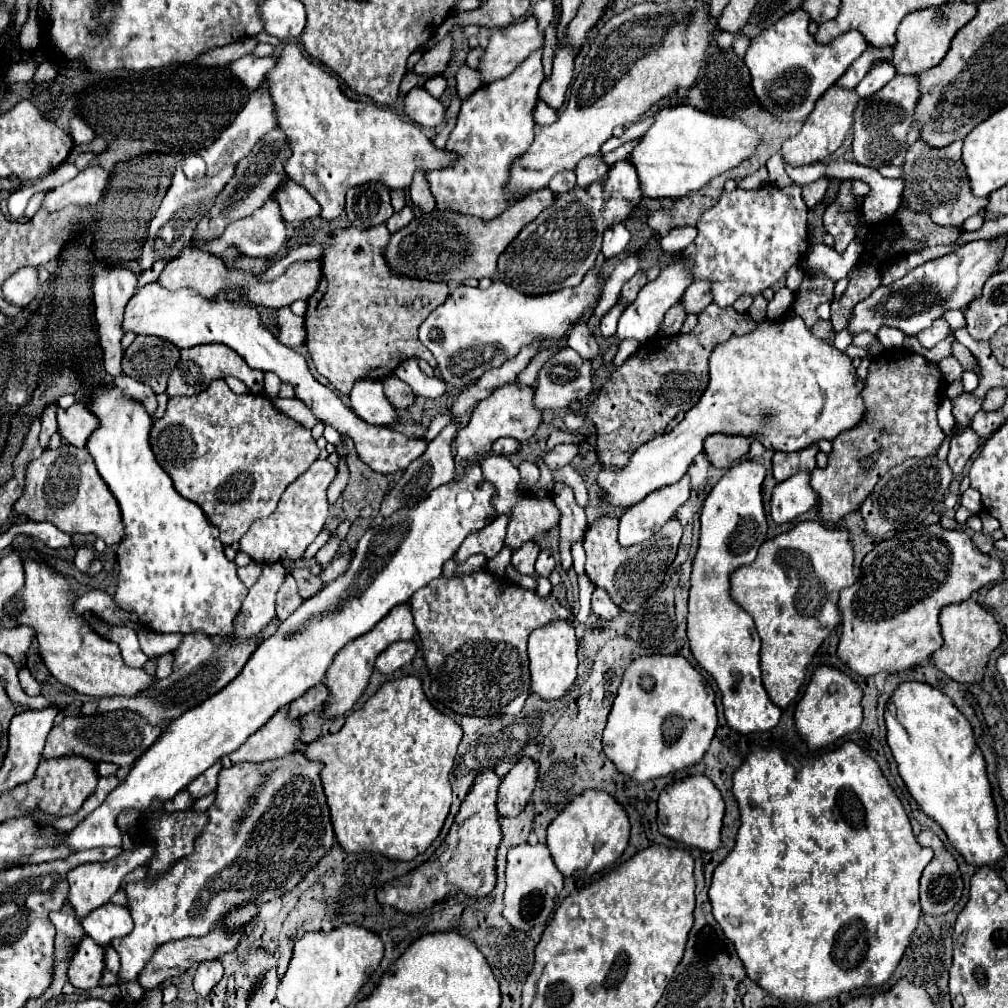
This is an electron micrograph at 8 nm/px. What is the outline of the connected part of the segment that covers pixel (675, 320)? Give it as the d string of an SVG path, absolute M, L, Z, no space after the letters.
M675 303L669 307L669 311L665 313L665 319L663 319L663 325L665 325L665 335L671 337L671 335L677 335L683 321L687 317L687 311L683 307L683 303Z

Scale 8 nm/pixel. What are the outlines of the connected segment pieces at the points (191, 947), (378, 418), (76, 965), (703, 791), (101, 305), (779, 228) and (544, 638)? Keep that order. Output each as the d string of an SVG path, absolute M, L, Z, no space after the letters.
M215 927L215 931L209 931L205 937L179 939L179 941L163 943L161 947L157 947L157 951L149 959L149 963L143 967L143 971L139 975L139 985L143 989L155 989L157 985L161 985L161 983L185 973L193 965L199 965L203 961L211 961L211 959L221 957L223 953L233 951L233 947L237 947L237 943L241 941L243 933L245 933L245 929L243 931L235 931L235 933L227 933L227 931L223 931L223 927Z
M363 379L363 381L355 383L355 387L353 387L353 397L349 395L349 399L351 399L351 409L353 409L363 421L367 421L369 425L395 425L395 423L399 423L399 413L397 413L395 407L391 407L389 399L385 397L381 381Z
M85 935L83 943L79 943L79 951L75 953L75 959L71 959L71 967L69 967L71 985L85 991L93 989L101 981L103 969L105 969L103 947L93 943L93 939Z
M689 775L681 781L673 781L667 785L657 801L659 815L659 831L673 839L673 841L683 841L689 847L697 847L701 851L715 851L721 845L721 819L725 813L723 797L715 783L707 775Z
M95 265L95 281L93 281L93 301L95 301L95 321L97 321L97 333L99 333L99 345L103 351L103 365L105 371L113 377L123 375L121 369L121 359L123 359L123 345L121 339L125 335L125 331L121 329L123 323L123 311L129 303L129 299L133 297L137 287L137 277L129 271L129 269L121 269L121 267L103 267L103 265Z
M771 183L753 191L725 191L715 207L711 207L703 217L699 219L699 235L695 241L683 251L685 255L693 257L693 277L709 279L715 303L719 307L733 305L735 299L739 299L743 293L751 293L755 297L749 313L759 319L765 317L767 301L761 295L763 289L773 287L775 279L781 279L791 265L797 265L803 253L807 251L807 207L801 199L801 187L773 187Z
M551 621L529 635L531 691L543 699L561 699L577 677L577 639L569 621Z

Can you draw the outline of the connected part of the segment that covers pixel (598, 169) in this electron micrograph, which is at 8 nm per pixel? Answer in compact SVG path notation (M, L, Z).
M593 155L587 159L581 159L579 165L575 167L575 175L577 175L577 185L579 187L587 187L591 185L595 179L603 179L603 175L607 175L609 165L603 161L603 157Z

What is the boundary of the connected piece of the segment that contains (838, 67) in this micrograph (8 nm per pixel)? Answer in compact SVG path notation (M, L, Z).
M803 9L793 11L771 25L759 39L751 39L745 53L745 65L751 73L751 89L759 105L779 121L805 121L815 101L847 71L847 67L869 47L859 31L847 31L827 45L815 43L809 35L811 22Z

